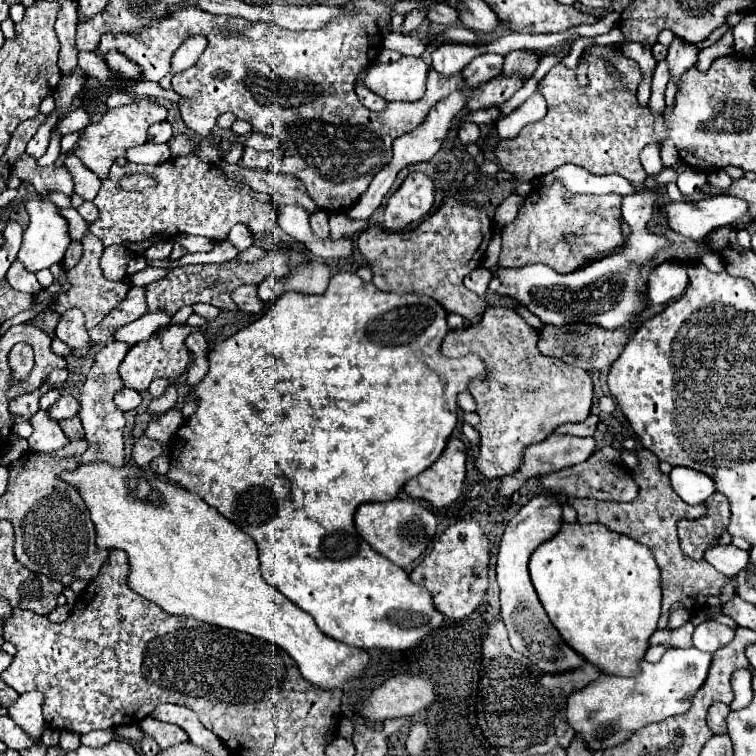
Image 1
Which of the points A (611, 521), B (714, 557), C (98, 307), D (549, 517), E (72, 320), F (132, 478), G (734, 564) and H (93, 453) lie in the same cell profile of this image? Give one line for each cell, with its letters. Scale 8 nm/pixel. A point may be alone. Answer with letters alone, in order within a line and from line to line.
A
B G
C
D
E
F
H

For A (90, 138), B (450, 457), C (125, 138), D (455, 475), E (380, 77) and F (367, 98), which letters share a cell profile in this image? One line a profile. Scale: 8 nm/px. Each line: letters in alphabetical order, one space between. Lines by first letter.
A C
B D
E
F

